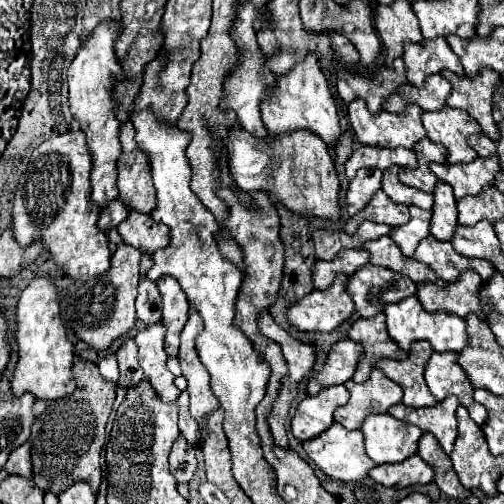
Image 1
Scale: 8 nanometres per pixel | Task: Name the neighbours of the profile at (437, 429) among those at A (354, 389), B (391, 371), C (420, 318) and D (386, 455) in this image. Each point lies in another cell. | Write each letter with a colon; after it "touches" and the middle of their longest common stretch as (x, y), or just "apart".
A: touches (394, 404)
B: touches (419, 407)
C: apart
D: touches (405, 422)

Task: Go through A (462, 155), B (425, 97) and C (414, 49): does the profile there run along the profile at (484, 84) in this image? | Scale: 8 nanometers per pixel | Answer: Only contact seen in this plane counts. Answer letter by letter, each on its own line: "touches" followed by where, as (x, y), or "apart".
A: touches (468, 114)
B: touches (450, 86)
C: touches (451, 71)

